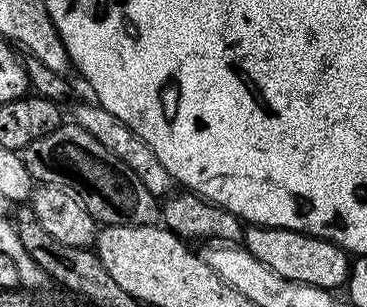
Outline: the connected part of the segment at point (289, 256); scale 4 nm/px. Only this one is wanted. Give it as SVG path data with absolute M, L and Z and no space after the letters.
M252 224L245 229L244 247L250 251L252 258L264 262L272 274L280 274L280 278L291 280L297 284L307 284L327 290L338 290L350 276L351 257L338 244L322 240L318 236L309 236L307 232L293 232L287 228L266 228L263 224Z

